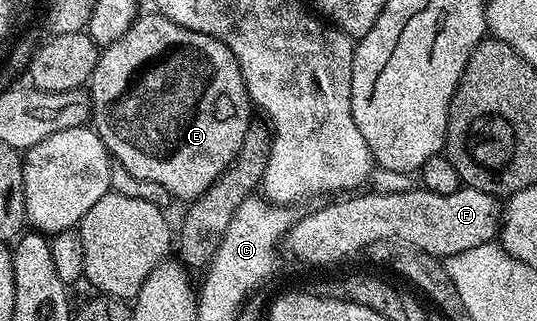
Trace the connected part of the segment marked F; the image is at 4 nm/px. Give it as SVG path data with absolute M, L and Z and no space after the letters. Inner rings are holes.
M463 185L454 193L445 195L423 189L360 194L364 193L325 202L328 203L325 207L293 222L288 228L292 234L288 242L292 251L300 255L297 264L302 265L305 259L316 262L337 259L345 252L355 251L361 244L376 241L406 243L418 251L425 251L427 255L457 255L466 253L466 249L478 249L478 245L493 242L502 219L502 203L497 196Z

